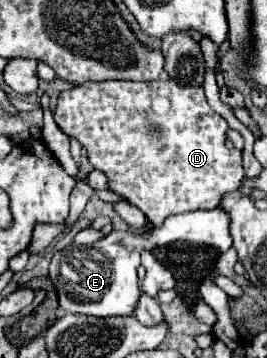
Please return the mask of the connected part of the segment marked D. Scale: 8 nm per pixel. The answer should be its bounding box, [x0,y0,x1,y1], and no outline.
[53,79,245,225]

